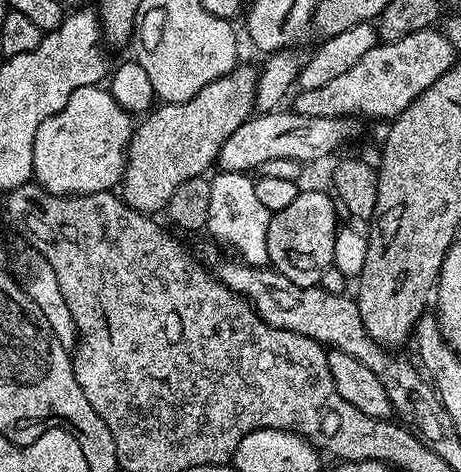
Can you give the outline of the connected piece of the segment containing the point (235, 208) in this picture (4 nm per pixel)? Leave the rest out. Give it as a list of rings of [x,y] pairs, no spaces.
[[[217,171],[215,175],[211,177],[210,218],[207,231],[213,232],[222,243],[229,244],[237,252],[233,253],[243,263],[257,266],[267,265],[266,230],[270,213],[258,199],[253,177],[242,172]]]

